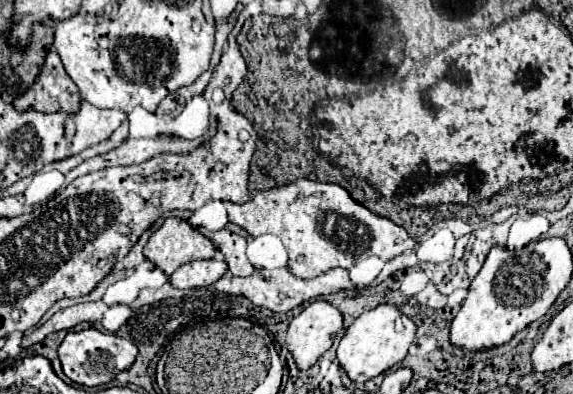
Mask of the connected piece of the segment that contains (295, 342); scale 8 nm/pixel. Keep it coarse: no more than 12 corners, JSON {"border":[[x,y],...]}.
{"border":[[311,301],[287,331],[287,349],[309,369],[333,345],[343,315]]}

